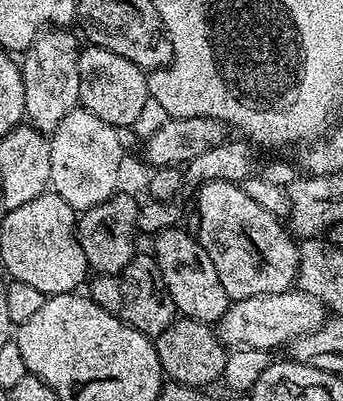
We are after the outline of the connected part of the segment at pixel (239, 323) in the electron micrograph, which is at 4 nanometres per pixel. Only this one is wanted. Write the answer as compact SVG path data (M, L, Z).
M290 289L283 293L267 293L259 297L245 297L230 302L227 313L215 324L217 338L229 349L250 347L272 352L273 347L284 348L294 339L303 337L325 323L327 309L318 299L305 291Z

